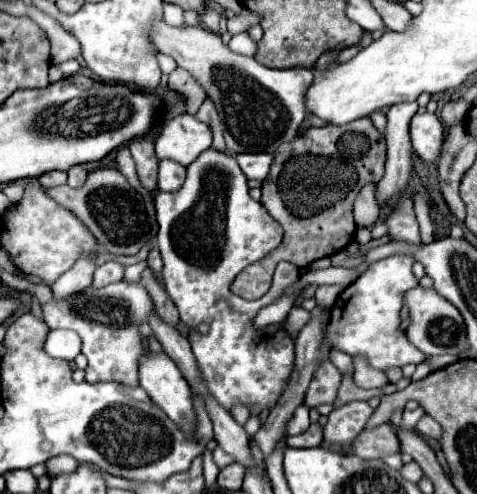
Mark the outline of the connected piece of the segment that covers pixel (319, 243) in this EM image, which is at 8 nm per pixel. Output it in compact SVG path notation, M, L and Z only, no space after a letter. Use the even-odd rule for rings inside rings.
M368 116L342 126L328 124L324 128L310 128L302 136L296 136L296 140L280 144L274 152L270 174L262 182L262 204L270 216L282 224L282 244L262 260L244 268L230 290L246 300L256 300L270 288L272 272L280 260L304 268L314 260L344 250L354 240L356 232L352 204L366 184L378 184L384 176L384 162L386 140ZM340 160L354 166L358 182L354 182L354 174L338 174Z

